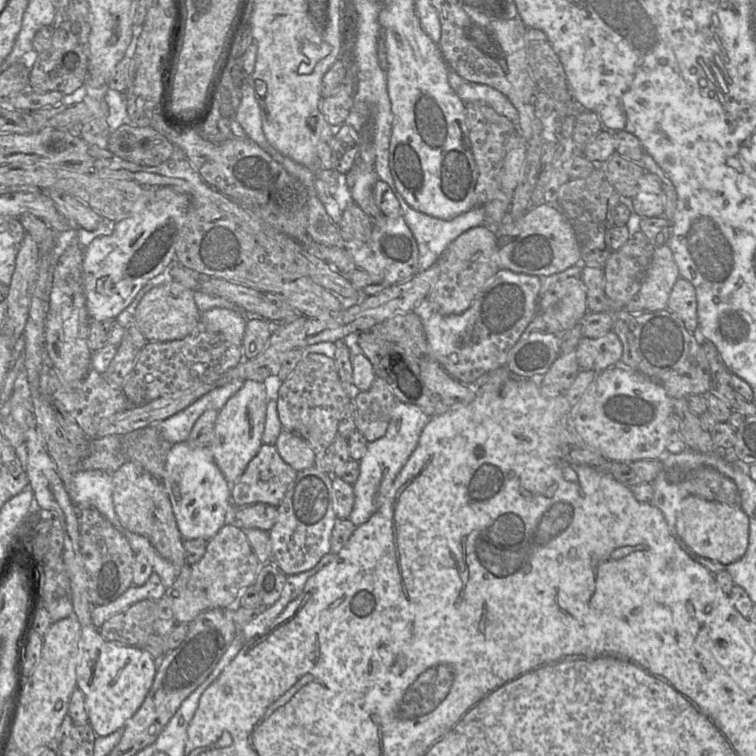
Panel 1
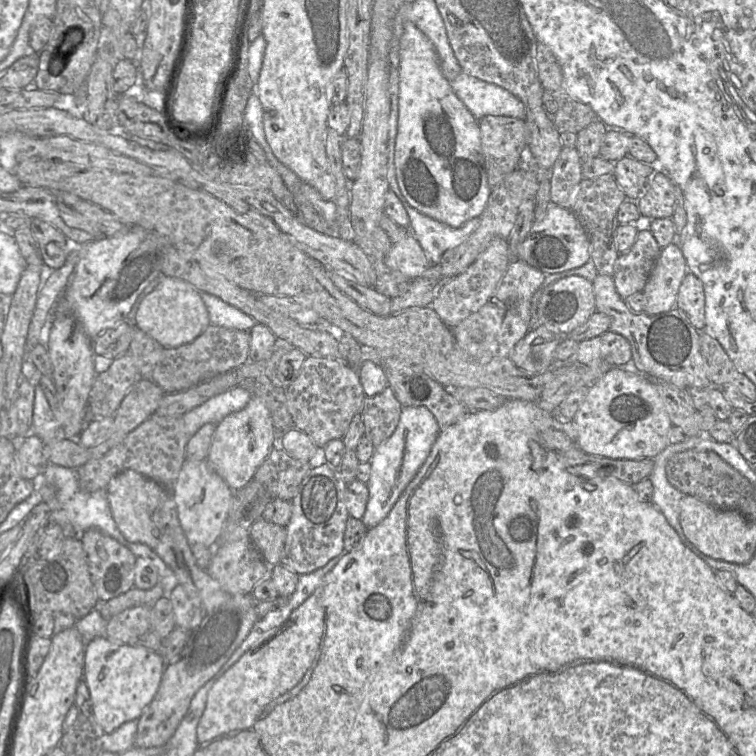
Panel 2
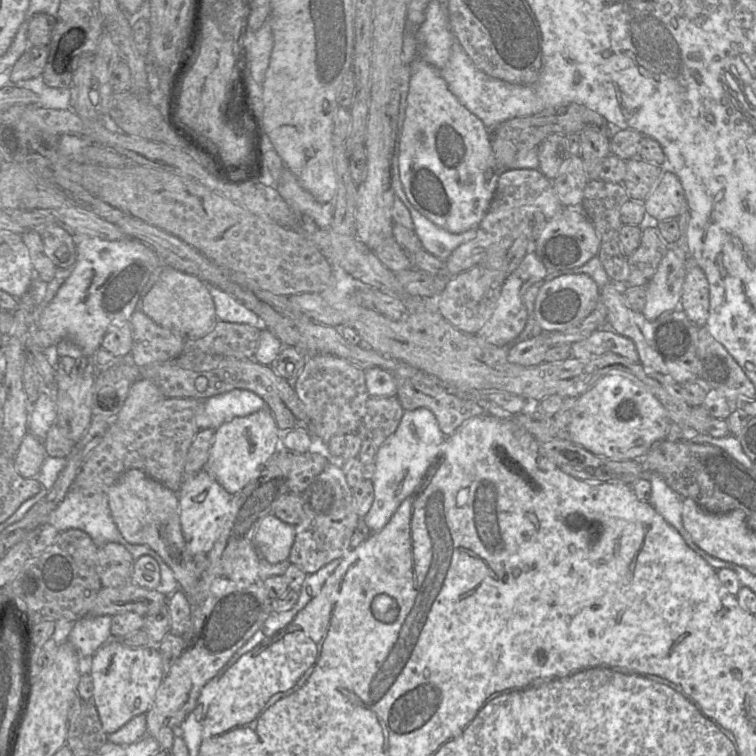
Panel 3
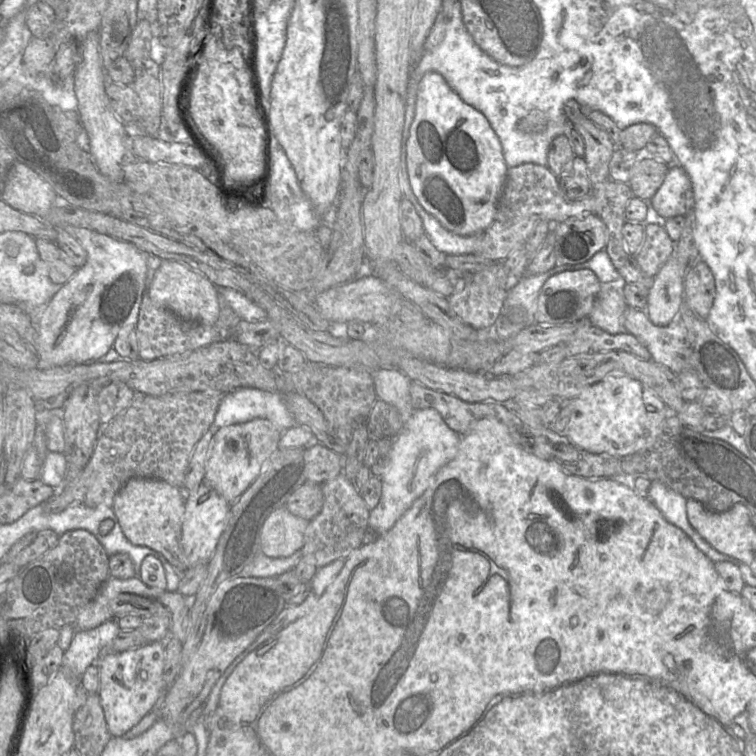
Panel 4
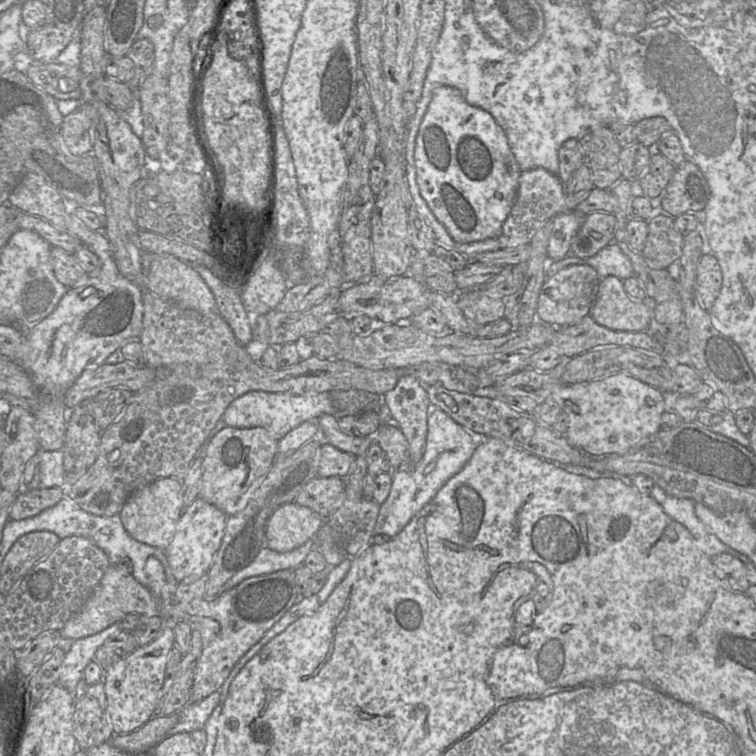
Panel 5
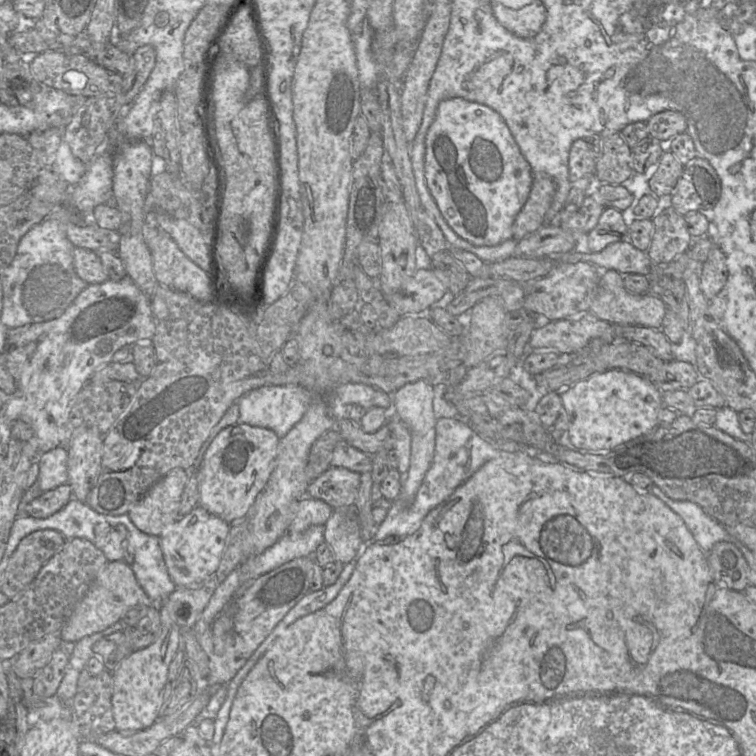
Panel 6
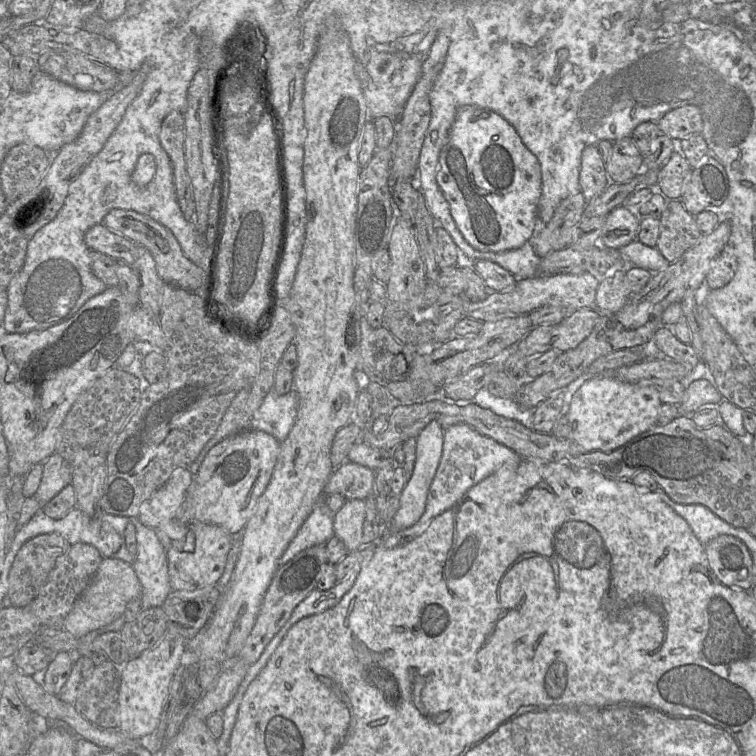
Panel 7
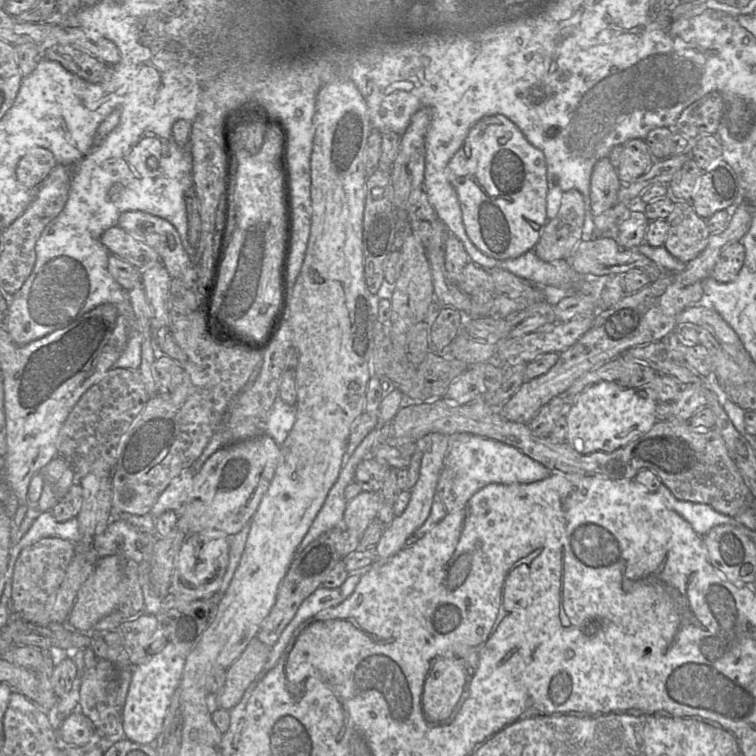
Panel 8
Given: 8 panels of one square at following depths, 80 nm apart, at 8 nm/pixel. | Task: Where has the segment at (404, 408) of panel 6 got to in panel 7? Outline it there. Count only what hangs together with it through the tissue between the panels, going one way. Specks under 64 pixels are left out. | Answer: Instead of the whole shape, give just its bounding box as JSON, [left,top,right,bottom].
[386,421,444,532]

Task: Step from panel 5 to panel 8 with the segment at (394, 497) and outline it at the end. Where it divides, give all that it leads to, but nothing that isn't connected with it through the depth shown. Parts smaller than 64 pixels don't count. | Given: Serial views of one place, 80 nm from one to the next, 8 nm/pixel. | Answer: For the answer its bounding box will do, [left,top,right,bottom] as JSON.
[407,433,552,545]

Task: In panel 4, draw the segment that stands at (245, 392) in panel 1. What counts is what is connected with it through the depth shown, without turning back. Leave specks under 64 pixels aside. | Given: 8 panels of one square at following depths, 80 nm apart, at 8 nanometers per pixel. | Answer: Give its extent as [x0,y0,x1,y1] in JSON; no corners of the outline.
[204,418,281,504]

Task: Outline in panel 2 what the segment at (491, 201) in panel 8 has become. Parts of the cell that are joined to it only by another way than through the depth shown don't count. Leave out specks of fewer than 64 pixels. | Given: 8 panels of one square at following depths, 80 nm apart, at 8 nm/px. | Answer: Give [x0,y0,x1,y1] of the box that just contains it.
[394,20,492,227]

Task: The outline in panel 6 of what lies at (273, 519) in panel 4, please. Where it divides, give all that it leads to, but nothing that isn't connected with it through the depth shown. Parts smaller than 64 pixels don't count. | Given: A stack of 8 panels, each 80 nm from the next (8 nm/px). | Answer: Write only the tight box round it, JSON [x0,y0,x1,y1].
[286,496,334,533]

